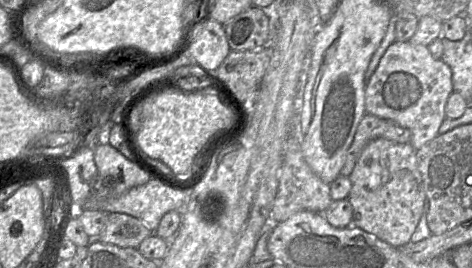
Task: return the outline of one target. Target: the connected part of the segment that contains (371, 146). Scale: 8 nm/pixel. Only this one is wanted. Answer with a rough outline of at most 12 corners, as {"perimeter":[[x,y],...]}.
{"perimeter":[[375,139],[349,176],[353,226],[396,248],[426,201],[410,143]]}

